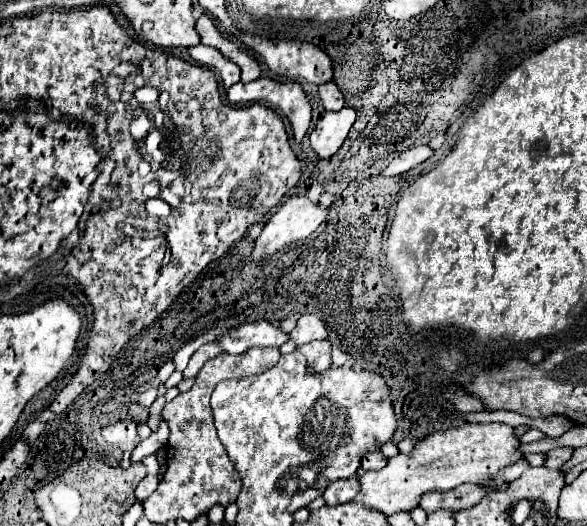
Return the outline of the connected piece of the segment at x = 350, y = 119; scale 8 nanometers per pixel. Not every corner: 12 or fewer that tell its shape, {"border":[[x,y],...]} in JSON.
{"border":[[353,108],[325,112],[309,136],[319,158],[337,154]]}

